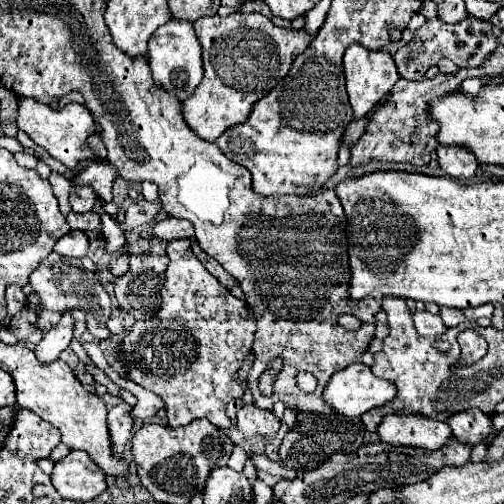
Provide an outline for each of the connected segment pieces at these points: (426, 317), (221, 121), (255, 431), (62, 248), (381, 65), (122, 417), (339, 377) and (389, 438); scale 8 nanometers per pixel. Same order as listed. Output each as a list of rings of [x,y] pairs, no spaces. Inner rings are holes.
[[[427,310],[425,312],[415,312],[413,322],[415,322],[415,328],[421,336],[441,336],[449,330],[447,326],[443,326],[443,320],[439,316],[429,314]]]
[[[229,14],[229,16],[207,16],[199,18],[199,22],[193,22],[193,28],[197,32],[197,38],[203,48],[203,82],[195,88],[195,94],[183,102],[183,116],[189,128],[203,140],[213,142],[223,134],[229,126],[235,126],[239,122],[245,122],[251,106],[263,98],[285,74],[289,72],[295,56],[299,56],[309,42],[313,40],[311,34],[307,34],[305,28],[295,30],[295,28],[279,28],[271,24],[271,20],[263,14]]]
[[[249,404],[237,412],[235,426],[245,436],[273,436],[279,430],[281,422],[273,410],[263,410],[255,404]]]
[[[69,230],[55,244],[55,252],[59,252],[61,256],[75,256],[75,258],[83,258],[87,254],[87,248],[89,248],[89,238],[81,230]]]
[[[351,44],[343,56],[343,72],[345,72],[345,80],[347,80],[347,94],[349,94],[349,102],[353,108],[353,118],[359,120],[363,116],[367,116],[367,112],[373,110],[373,106],[379,104],[381,98],[385,98],[391,88],[395,86],[395,82],[399,80],[399,72],[395,70],[395,62],[391,58],[391,54],[387,52],[373,52],[361,44]]]
[[[121,402],[121,404],[113,406],[109,410],[109,416],[107,416],[107,424],[109,424],[109,434],[111,434],[111,444],[113,444],[115,458],[121,458],[123,448],[125,448],[129,436],[131,436],[131,430],[133,430],[133,422],[127,416],[129,410],[131,410],[131,406],[125,404],[125,402]]]
[[[355,362],[341,372],[335,372],[323,390],[323,400],[341,416],[361,416],[367,410],[379,408],[395,396],[395,386],[373,376],[371,368]]]
[[[387,414],[387,418],[379,424],[377,434],[391,446],[419,446],[425,450],[437,450],[451,436],[451,428],[445,422],[419,418],[419,414],[407,414],[407,418]]]

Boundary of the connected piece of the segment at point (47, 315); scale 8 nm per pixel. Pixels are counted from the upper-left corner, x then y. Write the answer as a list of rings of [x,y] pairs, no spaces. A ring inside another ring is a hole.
[[[43,310],[41,314],[39,314],[39,328],[41,328],[41,332],[47,332],[56,326],[59,320],[61,319],[62,314],[60,312],[51,312],[49,310]]]

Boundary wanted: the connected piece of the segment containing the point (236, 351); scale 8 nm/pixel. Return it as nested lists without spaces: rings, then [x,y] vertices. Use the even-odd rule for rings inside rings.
[[[171,240],[167,244],[167,258],[169,266],[165,270],[165,284],[161,290],[161,310],[155,318],[137,320],[121,344],[129,368],[127,378],[163,398],[169,412],[169,424],[173,428],[185,426],[195,418],[207,418],[219,428],[229,428],[233,422],[227,418],[225,406],[231,398],[243,396],[243,388],[233,382],[231,376],[241,368],[247,352],[253,346],[255,314],[251,312],[247,302],[235,298],[229,288],[221,286],[219,280],[211,272],[207,272],[207,268],[193,254],[191,240]]]

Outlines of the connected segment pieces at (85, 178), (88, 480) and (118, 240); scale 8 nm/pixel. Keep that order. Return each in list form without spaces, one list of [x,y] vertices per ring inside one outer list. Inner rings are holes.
[[[89,164],[85,170],[75,172],[71,184],[77,186],[91,186],[99,198],[111,202],[111,186],[117,178],[117,170],[111,164]]]
[[[71,450],[55,464],[51,482],[63,498],[79,502],[93,500],[107,488],[103,470],[91,460],[87,452],[81,450]]]
[[[101,214],[101,234],[105,240],[105,252],[115,256],[119,248],[125,246],[125,230],[121,222],[111,220],[107,214]]]

